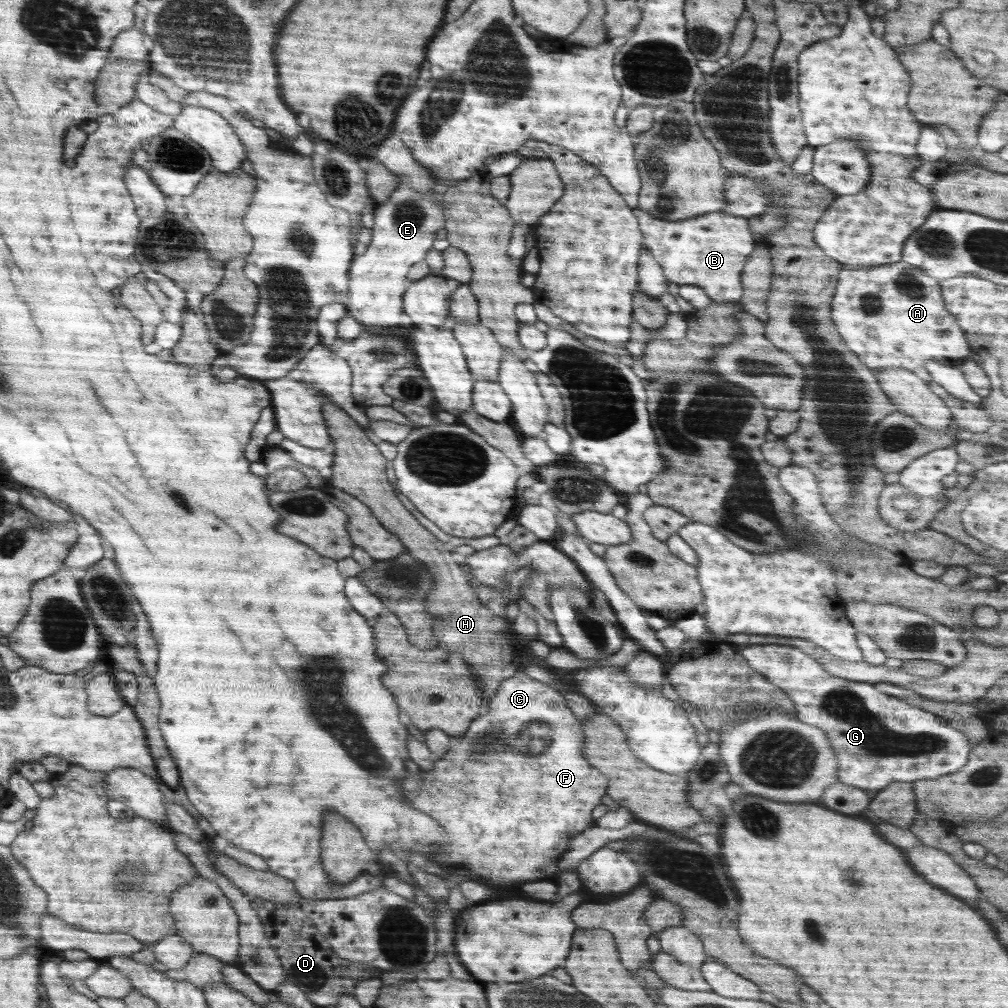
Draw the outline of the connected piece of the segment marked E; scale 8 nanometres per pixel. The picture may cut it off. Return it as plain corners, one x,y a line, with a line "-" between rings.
396,134
388,136
382,144
378,145
375,160
380,161
388,170
396,174
399,185
394,194
390,196
390,200
380,206
376,204
376,208
372,209
375,215
372,242
362,256
356,256
352,260
352,268
348,272
350,278
348,314
363,324
364,330
368,330
368,333
382,334
382,332
402,328
400,314
402,314
402,296
410,284
407,279
408,271
413,264
420,262
426,256
426,252
433,248
434,234
444,228
446,219
441,205
442,195
437,194
435,178
423,164
415,160
410,149
402,144
402,140

